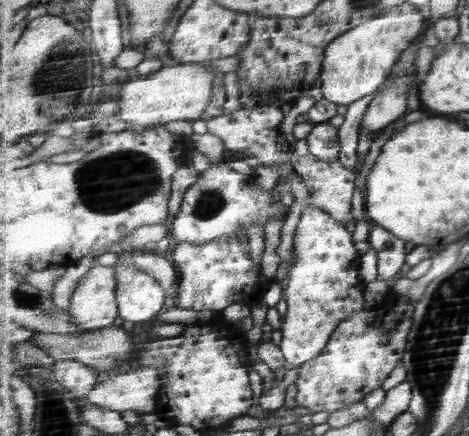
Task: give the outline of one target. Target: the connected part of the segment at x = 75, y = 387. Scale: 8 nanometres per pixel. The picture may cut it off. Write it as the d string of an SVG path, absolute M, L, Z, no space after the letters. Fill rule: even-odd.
M77 360L59 361L53 366L53 378L70 390L71 394L85 396L99 383L95 369Z

